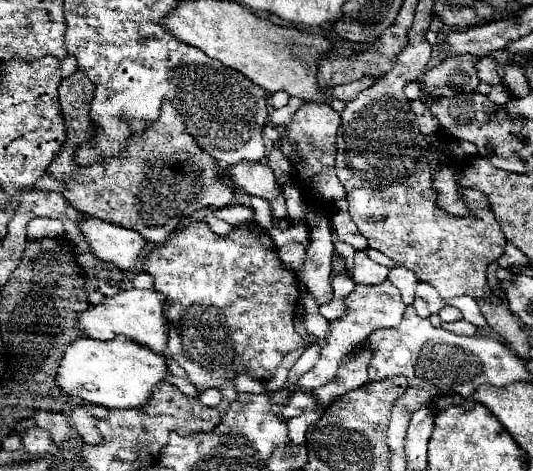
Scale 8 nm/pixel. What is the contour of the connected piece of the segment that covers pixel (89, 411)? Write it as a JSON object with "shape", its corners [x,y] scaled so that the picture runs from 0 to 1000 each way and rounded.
{"shape":[[[146,858],[135,862],[135,879],[131,892],[139,900],[139,909],[146,913],[146,921],[154,926],[154,934],[161,943],[188,943],[188,917],[184,917],[184,896],[203,879],[199,862],[176,862],[176,858]]]}

